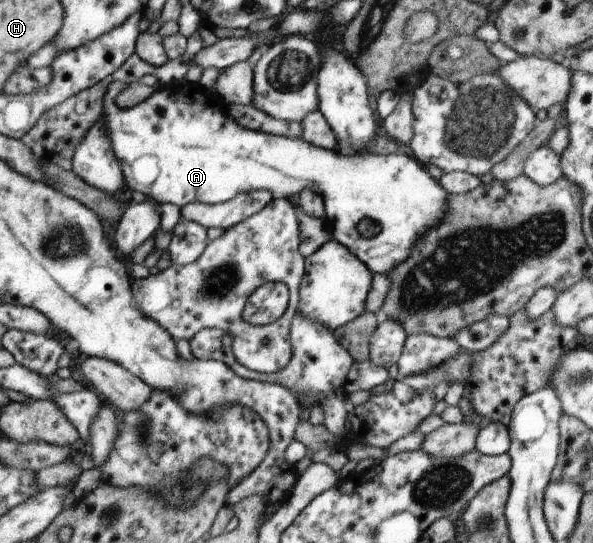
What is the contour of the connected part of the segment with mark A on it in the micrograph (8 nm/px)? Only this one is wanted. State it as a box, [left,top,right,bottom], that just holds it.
[103,82,448,274]

